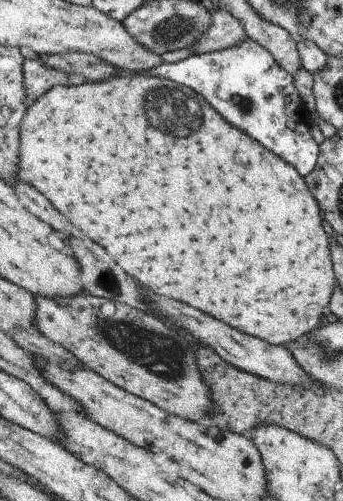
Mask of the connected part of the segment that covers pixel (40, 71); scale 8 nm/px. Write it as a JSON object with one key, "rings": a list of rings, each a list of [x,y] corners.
{"rings":[[[29,54],[25,62],[25,87],[29,101],[39,99],[56,85],[81,85],[87,81],[85,76],[65,73],[46,66],[36,55]]]}

